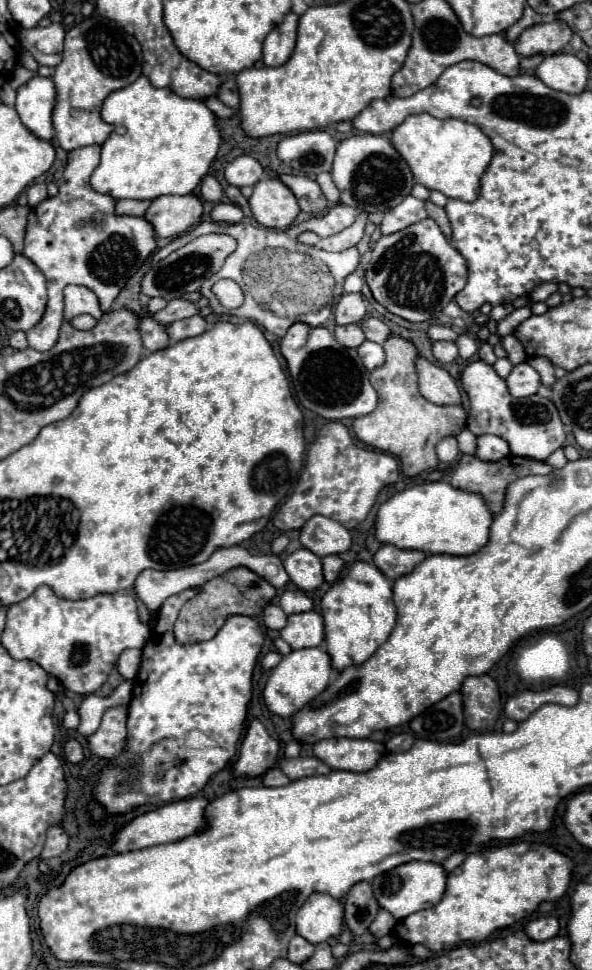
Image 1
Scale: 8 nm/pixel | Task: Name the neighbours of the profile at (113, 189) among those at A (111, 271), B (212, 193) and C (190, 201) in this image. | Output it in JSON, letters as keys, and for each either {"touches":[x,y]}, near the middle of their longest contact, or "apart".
{"A":{"touches":[97,190]},"B":{"touches":[202,180]},"C":{"touches":[172,194]}}

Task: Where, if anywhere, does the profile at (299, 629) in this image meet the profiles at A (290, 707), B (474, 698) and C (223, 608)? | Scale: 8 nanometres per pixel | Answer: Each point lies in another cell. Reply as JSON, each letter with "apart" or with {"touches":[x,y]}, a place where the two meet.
{"A":{"touches":[307,647]},"B":"apart","C":"apart"}

